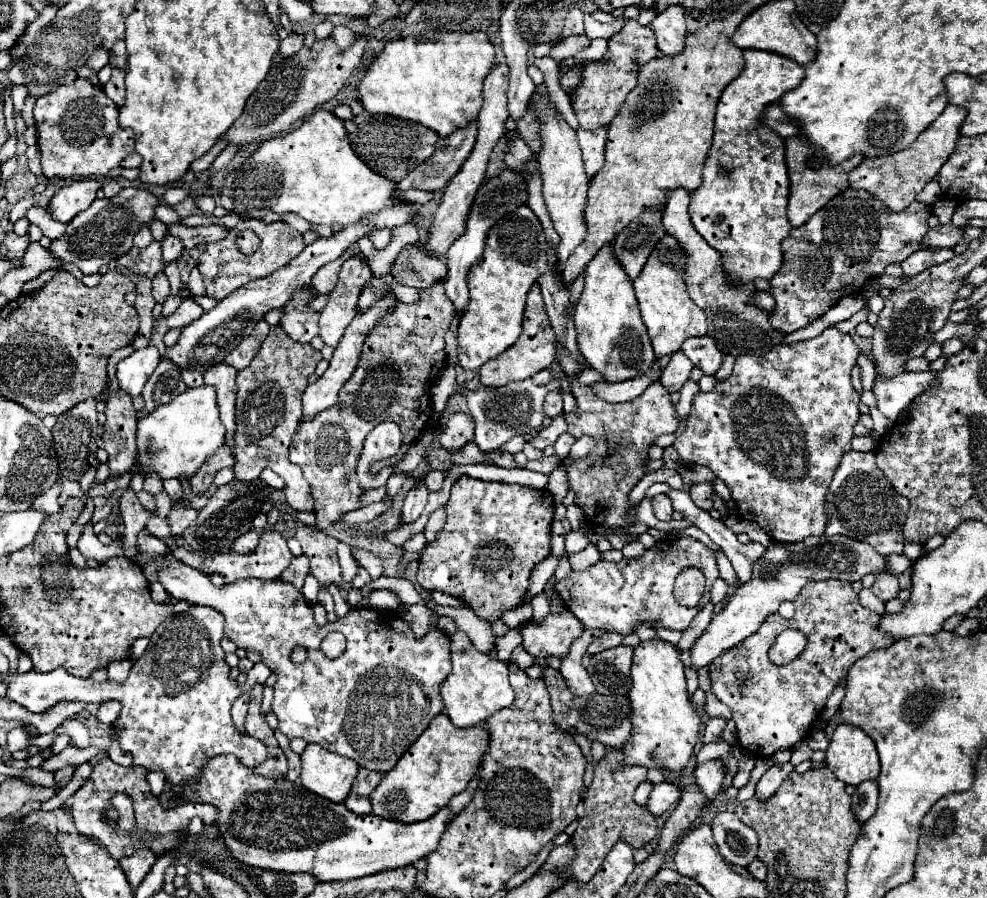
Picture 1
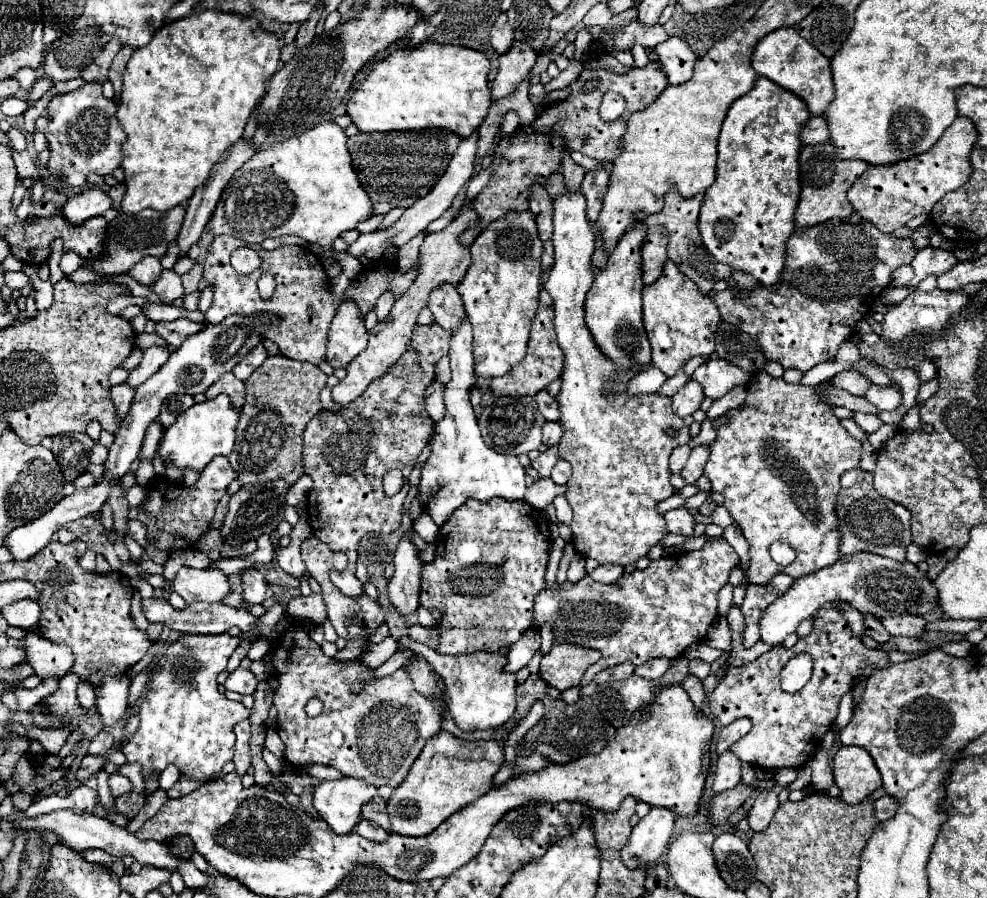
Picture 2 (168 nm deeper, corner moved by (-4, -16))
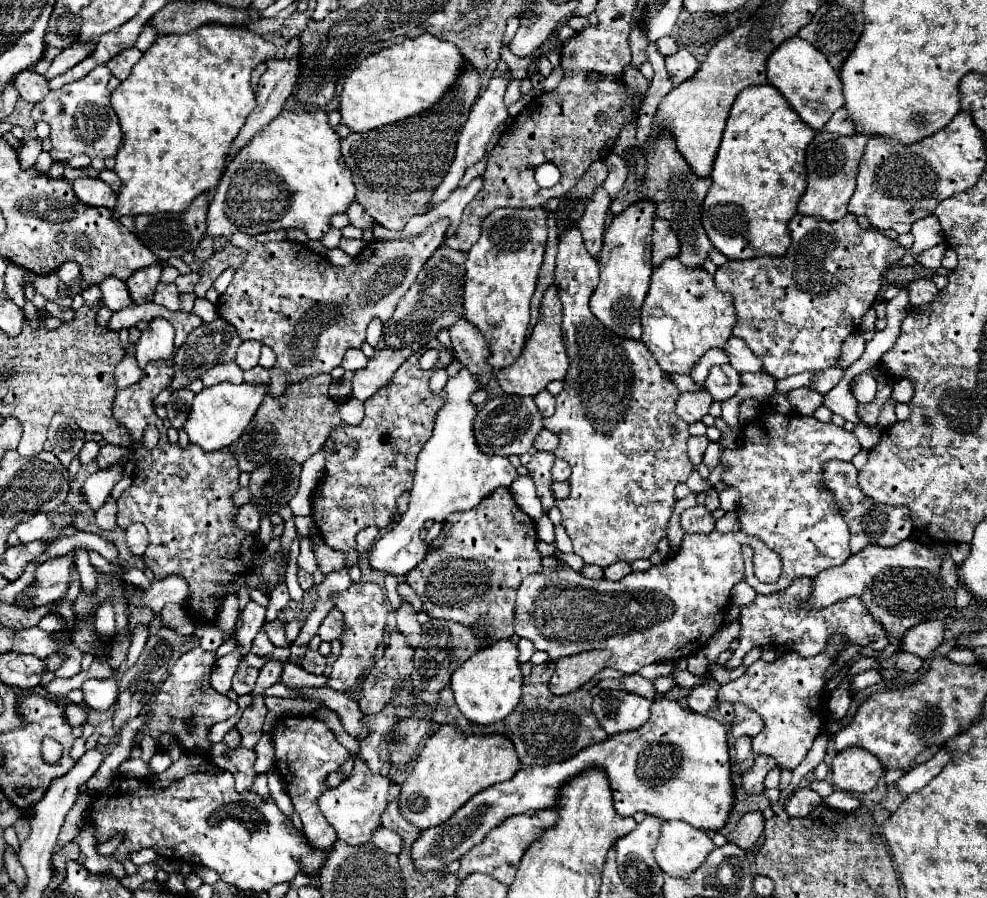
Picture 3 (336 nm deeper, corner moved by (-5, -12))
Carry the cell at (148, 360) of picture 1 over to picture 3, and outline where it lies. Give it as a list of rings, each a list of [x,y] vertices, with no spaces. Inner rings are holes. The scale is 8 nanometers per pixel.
[[[154,318],[146,330],[142,330],[140,340],[136,342],[136,360],[140,368],[150,360],[168,358],[174,350],[174,328],[164,318]]]

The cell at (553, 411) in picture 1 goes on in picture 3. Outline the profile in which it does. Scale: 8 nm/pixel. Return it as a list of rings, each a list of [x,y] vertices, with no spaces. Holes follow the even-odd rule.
[[[542,430],[534,440],[534,448],[540,452],[554,452],[556,446],[558,446],[558,436],[546,430]]]

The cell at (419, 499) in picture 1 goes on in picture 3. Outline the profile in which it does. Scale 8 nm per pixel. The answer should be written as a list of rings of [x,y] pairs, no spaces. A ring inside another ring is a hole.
[[[402,602],[402,606],[396,610],[396,622],[398,622],[398,630],[404,634],[406,644],[410,648],[418,648],[420,646],[420,624],[416,620],[416,610]]]

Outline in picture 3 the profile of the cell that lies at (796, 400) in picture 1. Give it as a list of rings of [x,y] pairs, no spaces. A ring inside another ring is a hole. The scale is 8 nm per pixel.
[[[766,414],[744,426],[736,450],[722,452],[722,464],[728,466],[722,480],[740,492],[738,516],[742,532],[758,536],[782,558],[784,570],[778,582],[760,582],[752,568],[746,568],[746,582],[758,594],[786,590],[796,578],[814,578],[822,570],[844,564],[852,552],[848,548],[850,532],[846,524],[828,524],[828,516],[840,516],[832,492],[822,484],[822,466],[826,460],[850,462],[860,452],[856,436],[840,426],[822,424],[812,416]]]

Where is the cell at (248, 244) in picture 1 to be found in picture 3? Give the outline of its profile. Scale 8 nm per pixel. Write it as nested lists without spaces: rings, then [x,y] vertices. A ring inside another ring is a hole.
[[[226,244],[222,250],[216,250],[204,264],[202,264],[202,276],[200,282],[196,284],[194,294],[198,298],[202,298],[208,288],[212,288],[212,284],[216,282],[216,278],[226,270],[226,268],[238,268],[246,258],[246,250],[234,246],[234,244]]]

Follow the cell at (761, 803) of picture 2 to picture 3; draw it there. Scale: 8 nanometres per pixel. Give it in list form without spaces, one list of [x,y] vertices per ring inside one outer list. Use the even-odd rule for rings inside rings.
[[[750,812],[750,814],[742,816],[736,830],[728,834],[728,840],[738,844],[744,852],[750,852],[750,850],[756,848],[756,842],[760,840],[762,830],[764,830],[762,814],[760,812]]]

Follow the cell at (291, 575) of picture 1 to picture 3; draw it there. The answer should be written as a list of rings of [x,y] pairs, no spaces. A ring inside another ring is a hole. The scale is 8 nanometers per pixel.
[[[332,608],[332,612],[324,618],[318,636],[324,642],[334,642],[334,640],[342,640],[344,634],[344,616],[338,612],[338,608]]]

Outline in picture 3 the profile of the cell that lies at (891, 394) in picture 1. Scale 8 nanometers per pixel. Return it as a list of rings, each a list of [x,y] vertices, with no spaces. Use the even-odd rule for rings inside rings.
[[[864,372],[852,380],[852,394],[858,402],[872,402],[876,396],[876,380]]]

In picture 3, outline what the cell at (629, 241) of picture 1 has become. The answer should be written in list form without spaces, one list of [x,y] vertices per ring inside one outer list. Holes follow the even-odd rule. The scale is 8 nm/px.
[[[662,218],[654,220],[654,234],[652,234],[652,264],[654,268],[660,266],[666,258],[678,256],[680,242],[672,232],[670,224]]]

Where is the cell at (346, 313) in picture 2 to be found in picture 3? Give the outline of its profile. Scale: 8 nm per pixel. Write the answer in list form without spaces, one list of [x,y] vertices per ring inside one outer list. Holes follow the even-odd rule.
[[[350,348],[350,350],[346,352],[346,356],[344,356],[342,368],[344,368],[344,370],[352,370],[352,372],[356,372],[356,370],[364,368],[366,362],[368,362],[368,358],[362,354],[362,350],[352,350],[352,348]]]

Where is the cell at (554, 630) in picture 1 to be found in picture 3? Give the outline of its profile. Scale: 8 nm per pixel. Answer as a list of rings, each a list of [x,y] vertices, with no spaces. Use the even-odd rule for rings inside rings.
[[[608,650],[582,652],[576,656],[560,658],[556,662],[556,670],[550,680],[550,692],[560,696],[560,694],[570,694],[582,688],[586,682],[592,680],[594,674],[606,668],[608,658],[610,658]]]

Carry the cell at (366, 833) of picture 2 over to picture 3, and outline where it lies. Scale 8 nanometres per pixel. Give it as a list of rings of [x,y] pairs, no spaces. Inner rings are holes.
[[[380,828],[374,836],[372,836],[372,842],[382,848],[384,852],[390,852],[390,854],[400,854],[402,850],[402,838],[394,832],[394,830],[386,830],[386,828]]]

